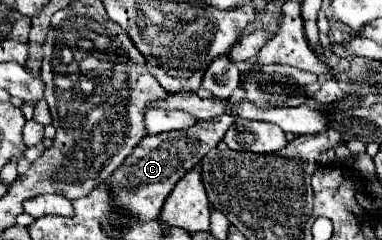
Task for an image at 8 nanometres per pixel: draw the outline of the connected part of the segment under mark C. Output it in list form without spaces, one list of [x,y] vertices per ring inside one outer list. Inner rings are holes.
[[[224,114],[212,120],[198,122],[196,126],[186,130],[172,130],[156,136],[146,136],[134,148],[132,156],[128,156],[128,160],[124,160],[124,164],[120,164],[120,168],[116,168],[116,172],[108,178],[108,184],[112,184],[112,200],[116,200],[116,208],[120,208],[124,216],[136,216],[136,220],[156,220],[164,200],[168,198],[176,182],[186,172],[196,168],[204,154],[218,146],[232,122],[234,116]]]

